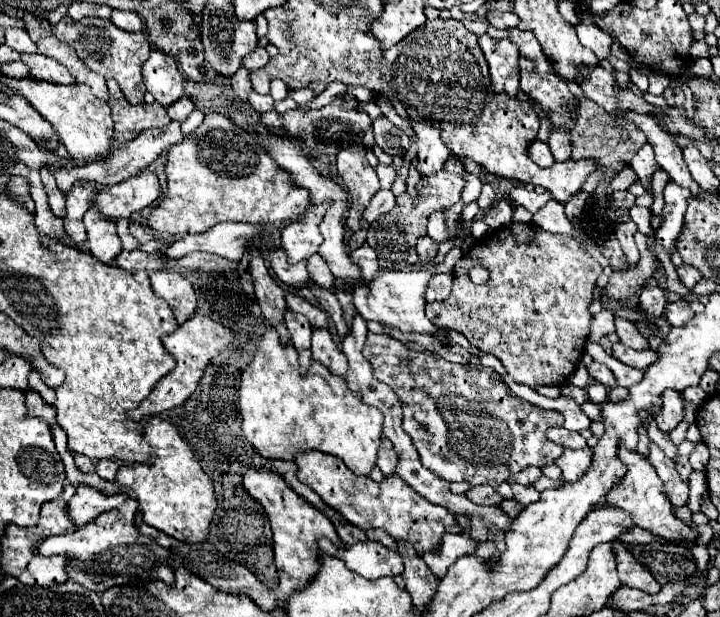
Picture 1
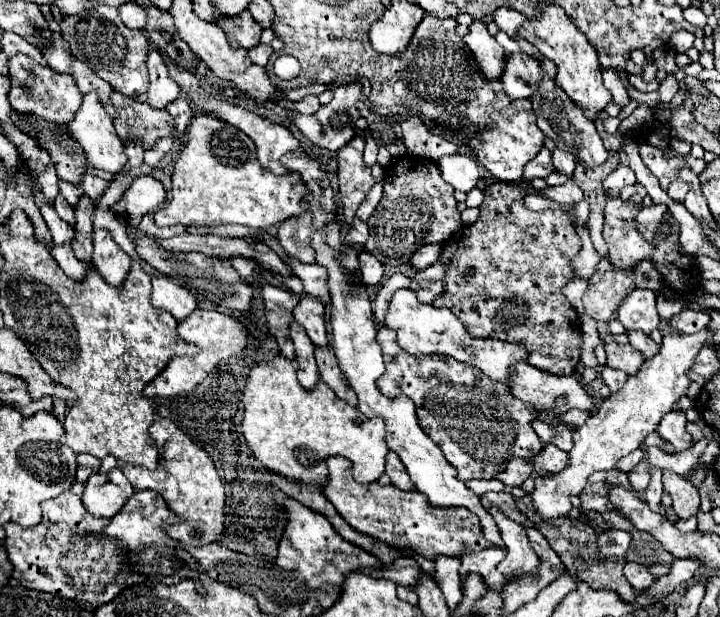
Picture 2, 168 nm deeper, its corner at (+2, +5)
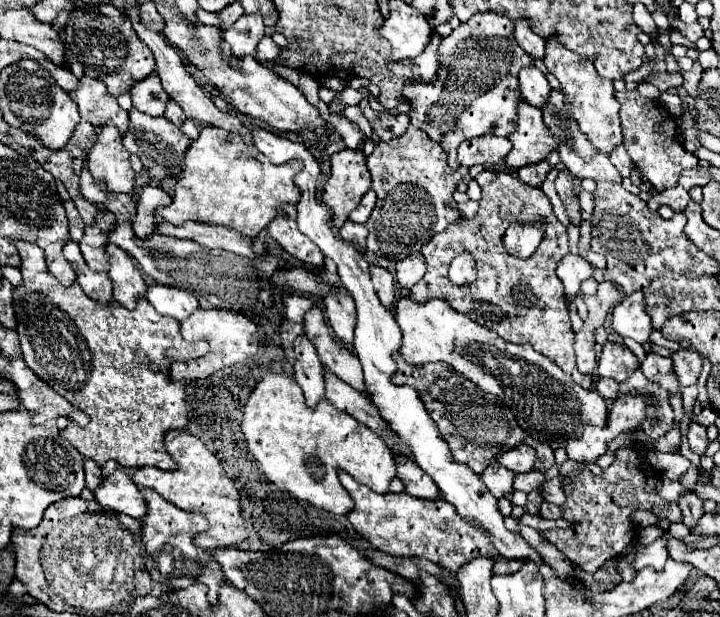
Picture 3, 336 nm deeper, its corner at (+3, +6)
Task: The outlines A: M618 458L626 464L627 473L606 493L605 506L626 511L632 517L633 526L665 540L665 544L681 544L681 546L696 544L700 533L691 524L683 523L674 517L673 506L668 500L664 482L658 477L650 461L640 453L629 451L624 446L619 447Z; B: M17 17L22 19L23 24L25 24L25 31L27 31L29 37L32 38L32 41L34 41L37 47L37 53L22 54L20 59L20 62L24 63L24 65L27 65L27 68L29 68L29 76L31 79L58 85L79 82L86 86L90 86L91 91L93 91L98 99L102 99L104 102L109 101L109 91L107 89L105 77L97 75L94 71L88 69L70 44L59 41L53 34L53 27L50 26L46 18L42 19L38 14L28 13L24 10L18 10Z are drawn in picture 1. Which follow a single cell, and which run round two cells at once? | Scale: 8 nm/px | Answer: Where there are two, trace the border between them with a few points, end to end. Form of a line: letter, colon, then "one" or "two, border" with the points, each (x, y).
A: one
B: two, border (37, 52), (57, 60), (75, 78), (76, 82)

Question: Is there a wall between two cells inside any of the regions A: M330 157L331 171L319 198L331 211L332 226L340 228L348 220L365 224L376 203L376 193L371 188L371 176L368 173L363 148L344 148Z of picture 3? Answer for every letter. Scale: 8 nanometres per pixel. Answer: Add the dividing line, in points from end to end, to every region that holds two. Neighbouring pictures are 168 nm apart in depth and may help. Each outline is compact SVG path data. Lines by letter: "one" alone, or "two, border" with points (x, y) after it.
A: two, border (370, 187), (348, 215), (348, 219)

